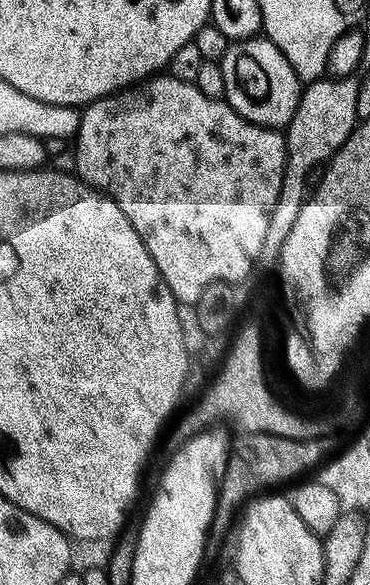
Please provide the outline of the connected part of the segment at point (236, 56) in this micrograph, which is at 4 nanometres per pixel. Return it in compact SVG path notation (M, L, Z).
M263 36L232 43L219 63L224 76L224 97L239 115L259 126L281 128L289 123L299 102L301 83L296 73L293 72L292 66L276 45Z

